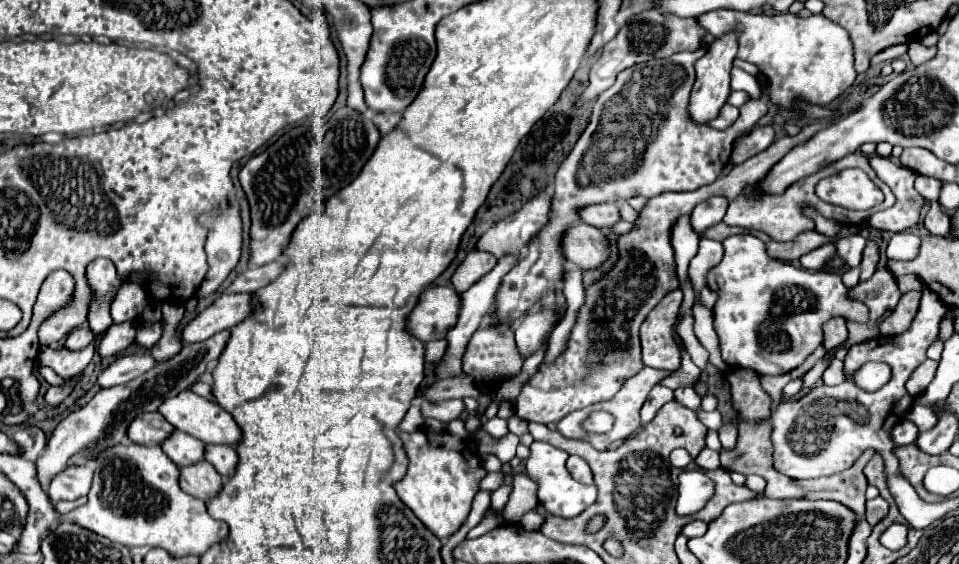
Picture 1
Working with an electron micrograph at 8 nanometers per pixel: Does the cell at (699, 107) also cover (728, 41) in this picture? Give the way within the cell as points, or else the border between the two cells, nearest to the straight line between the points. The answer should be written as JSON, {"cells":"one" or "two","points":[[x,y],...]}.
{"cells":"one","points":[[725,57]]}

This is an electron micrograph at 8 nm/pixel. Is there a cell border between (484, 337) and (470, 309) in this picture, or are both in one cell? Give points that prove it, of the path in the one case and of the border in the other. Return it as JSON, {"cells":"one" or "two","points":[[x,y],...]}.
{"cells":"two","points":[[463,372],[463,356],[468,346],[468,341],[472,338],[474,331],[478,330],[484,317],[492,314]]}

